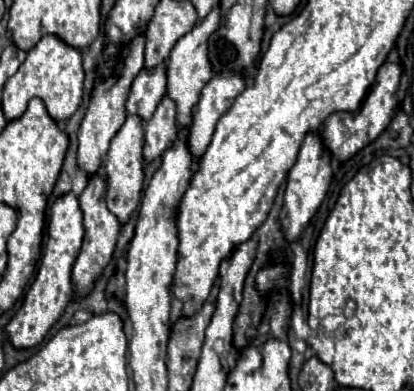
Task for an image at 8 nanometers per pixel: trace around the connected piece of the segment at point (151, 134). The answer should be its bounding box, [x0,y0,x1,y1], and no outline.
[143,96,177,162]

